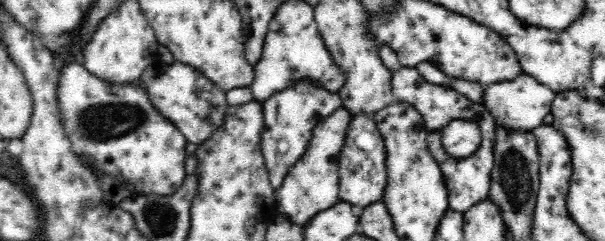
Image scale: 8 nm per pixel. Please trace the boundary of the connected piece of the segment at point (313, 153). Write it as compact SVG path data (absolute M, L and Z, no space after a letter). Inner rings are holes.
M344 108L332 112L312 130L305 153L295 162L275 193L278 211L296 225L304 225L312 216L338 203L339 200L339 156L347 137L352 115Z

